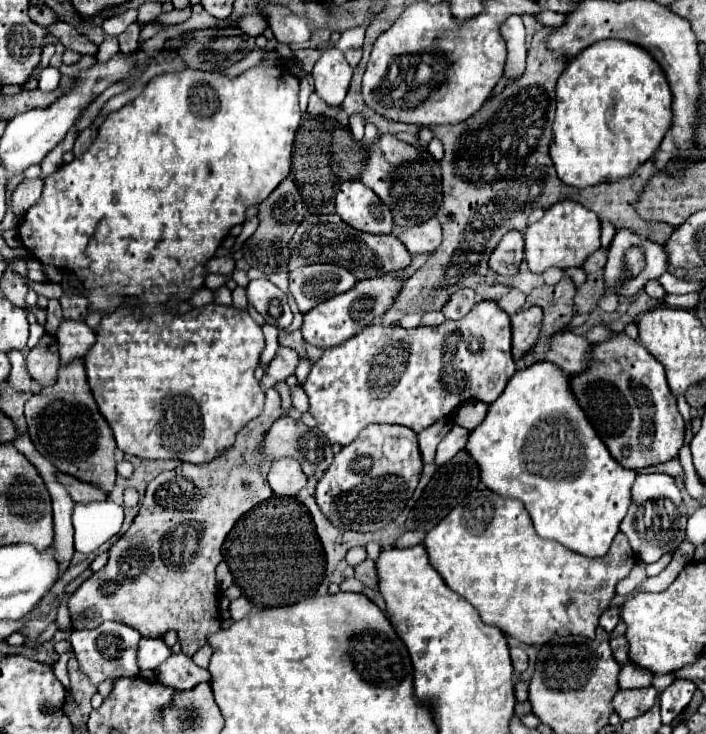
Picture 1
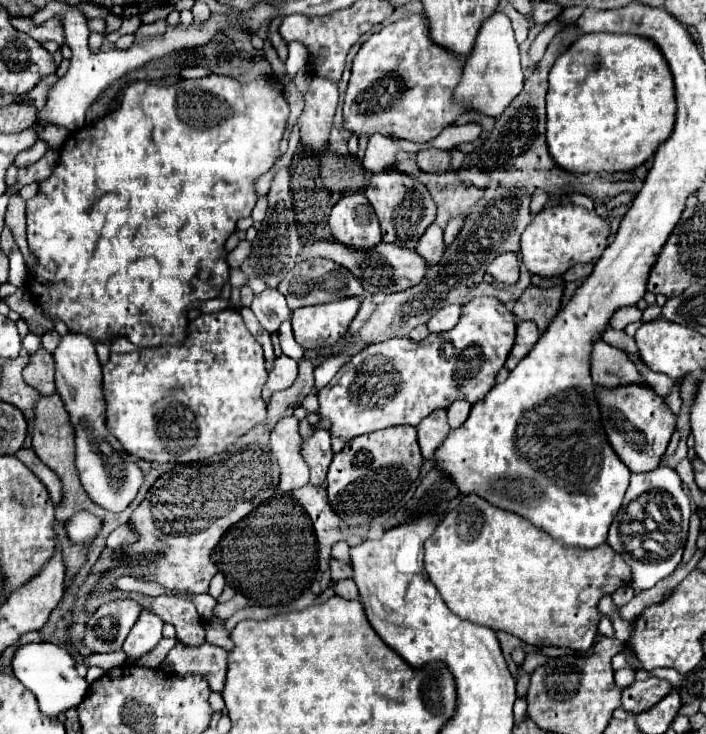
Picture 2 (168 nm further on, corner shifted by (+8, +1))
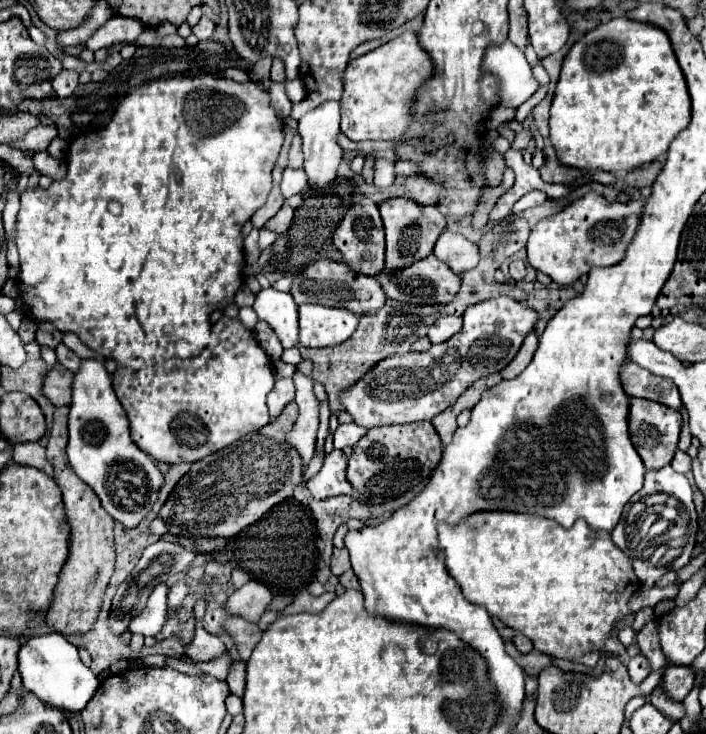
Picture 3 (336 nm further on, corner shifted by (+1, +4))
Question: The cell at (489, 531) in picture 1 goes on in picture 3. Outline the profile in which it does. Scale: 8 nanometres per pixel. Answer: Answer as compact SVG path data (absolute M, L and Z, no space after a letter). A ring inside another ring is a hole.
M485 510L465 516L455 526L441 526L439 548L445 556L447 572L459 582L463 596L471 604L483 606L505 626L525 634L535 650L557 658L577 660L587 666L597 664L599 652L625 654L625 646L611 635L611 628L629 612L627 602L641 584L637 582L629 558L613 544L609 534L589 530L585 522L575 522L573 528L567 530L549 518L535 514Z

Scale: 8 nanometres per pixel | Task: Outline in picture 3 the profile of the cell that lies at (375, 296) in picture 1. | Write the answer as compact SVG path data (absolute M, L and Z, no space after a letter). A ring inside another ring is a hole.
M319 304L299 306L299 344L305 348L337 346L357 330L357 314Z

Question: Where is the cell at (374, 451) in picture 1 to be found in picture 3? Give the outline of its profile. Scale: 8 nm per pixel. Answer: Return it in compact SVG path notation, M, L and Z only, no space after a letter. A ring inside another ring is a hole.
M431 422L371 428L353 446L353 454L347 462L347 480L363 504L385 504L403 496L407 490L415 488L423 478L427 478L439 464L441 452L441 440Z

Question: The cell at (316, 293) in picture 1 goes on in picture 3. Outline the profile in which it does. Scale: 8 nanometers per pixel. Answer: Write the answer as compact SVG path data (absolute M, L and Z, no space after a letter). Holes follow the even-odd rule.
M329 258L317 260L317 262L309 264L301 274L297 274L291 284L291 296L293 296L295 304L311 302L311 304L347 308L355 314L373 312L385 304L385 292L373 276L357 274L355 270L349 270L349 266L345 266L345 262L335 262Z

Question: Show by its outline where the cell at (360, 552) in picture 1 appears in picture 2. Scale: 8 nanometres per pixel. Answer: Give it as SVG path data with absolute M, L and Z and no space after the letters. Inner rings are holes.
M338 541L334 547L332 547L332 557L336 557L338 561L342 563L350 563L350 555L348 555L350 547L346 541Z

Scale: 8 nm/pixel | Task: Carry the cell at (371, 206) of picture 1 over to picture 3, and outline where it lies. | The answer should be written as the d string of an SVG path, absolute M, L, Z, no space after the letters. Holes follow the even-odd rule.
M371 200L353 204L345 212L341 224L337 226L333 234L333 244L339 248L339 252L343 254L343 260L351 270L369 274L369 276L377 274L385 264L385 234L383 234L383 222L381 222L377 204L373 204Z

